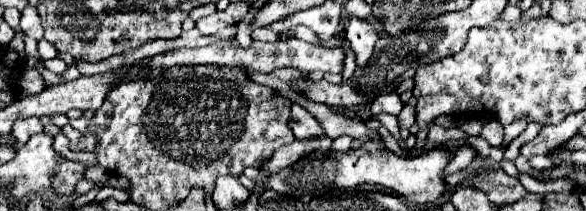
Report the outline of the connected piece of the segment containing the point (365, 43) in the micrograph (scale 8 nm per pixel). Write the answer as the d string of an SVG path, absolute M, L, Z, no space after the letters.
M349 18L347 28L345 28L345 38L349 40L351 48L357 52L357 66L363 66L369 62L375 42L377 42L377 32L375 28L361 18Z

